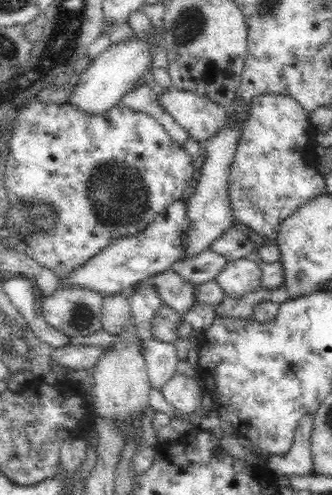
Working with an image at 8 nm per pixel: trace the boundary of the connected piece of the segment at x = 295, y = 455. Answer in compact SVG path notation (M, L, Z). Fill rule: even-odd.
M306 412L299 420L292 449L284 455L270 457L266 470L274 478L281 475L312 474L311 431L314 426L314 412Z

